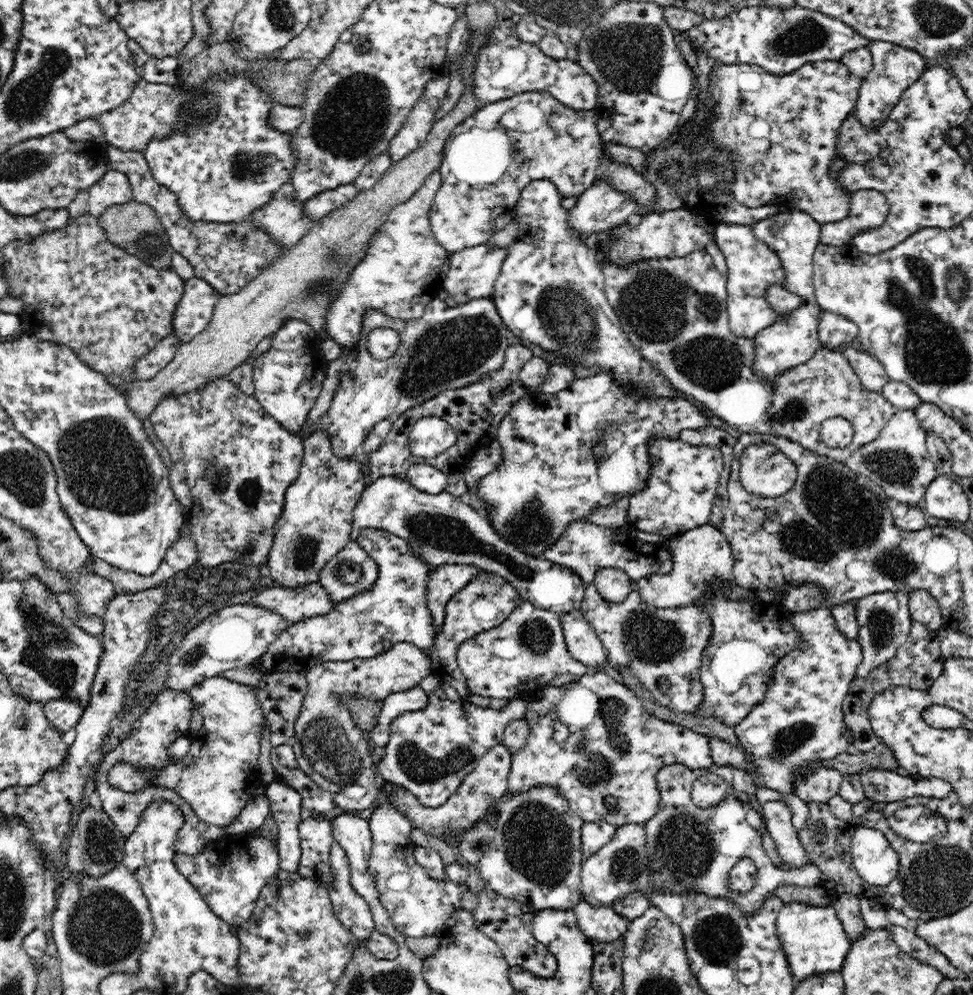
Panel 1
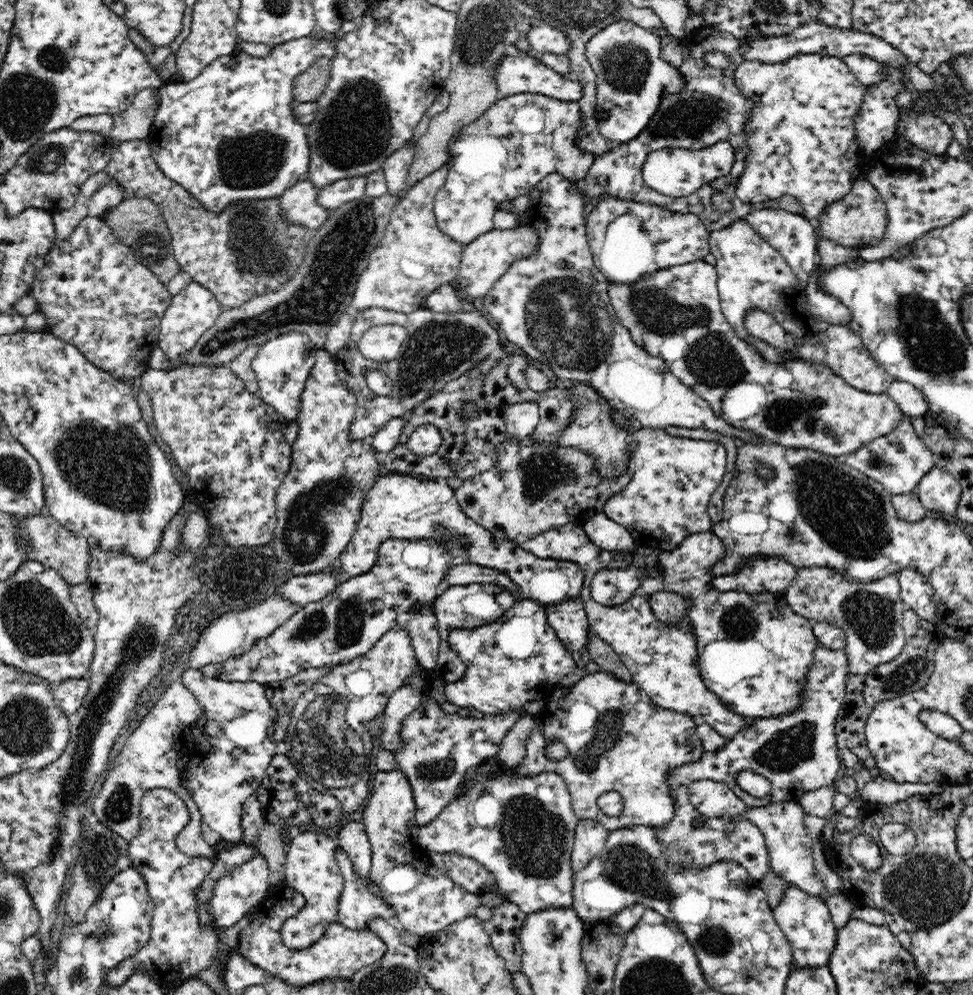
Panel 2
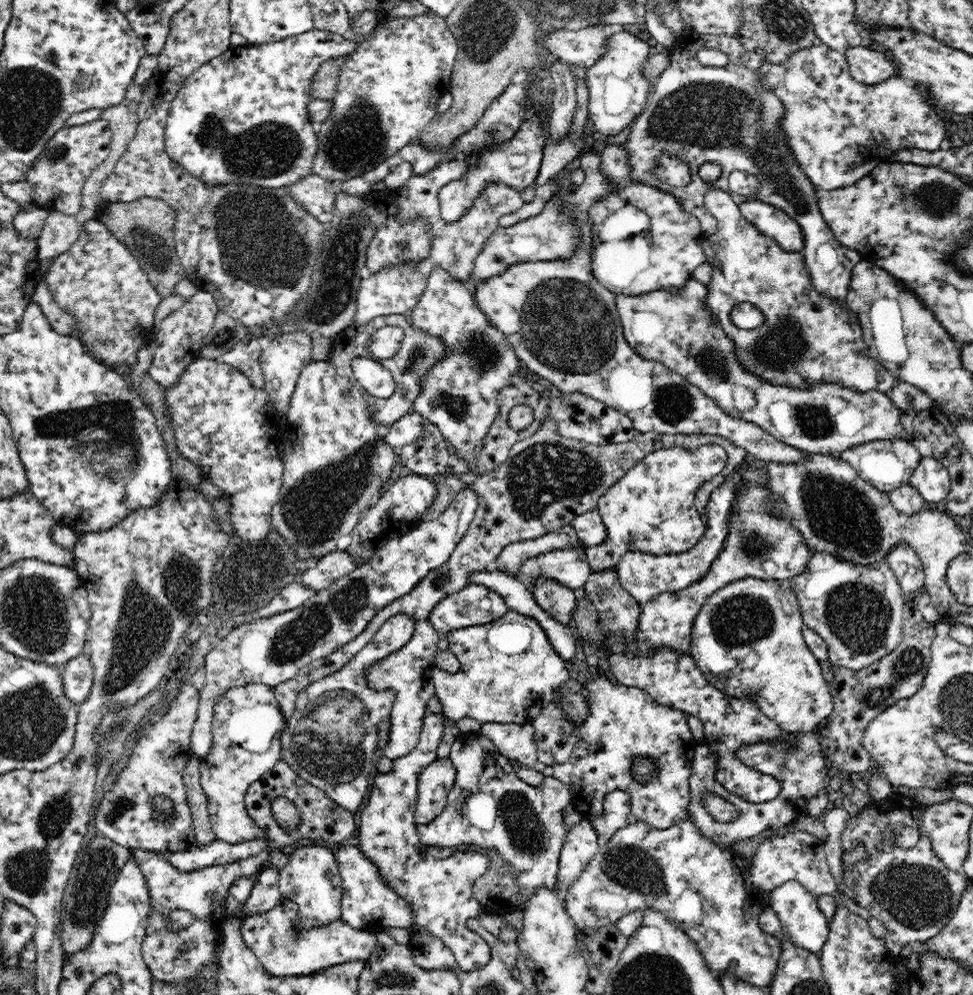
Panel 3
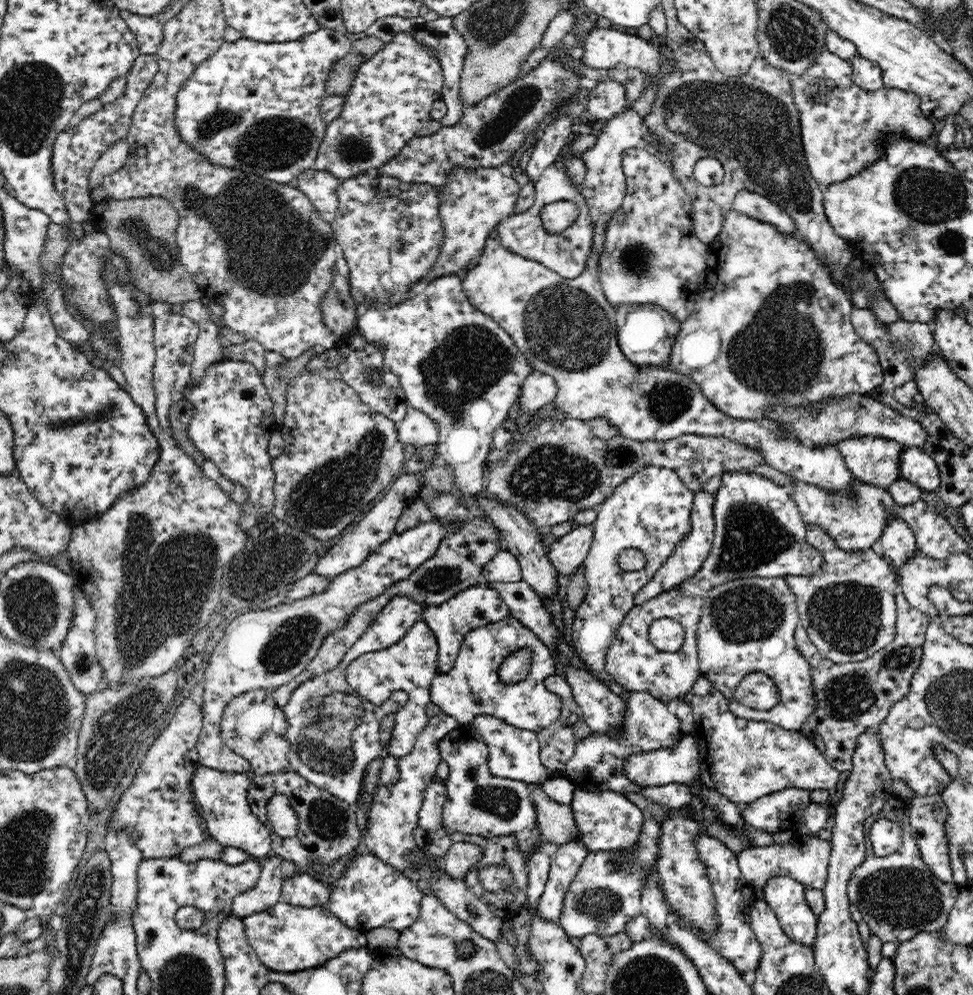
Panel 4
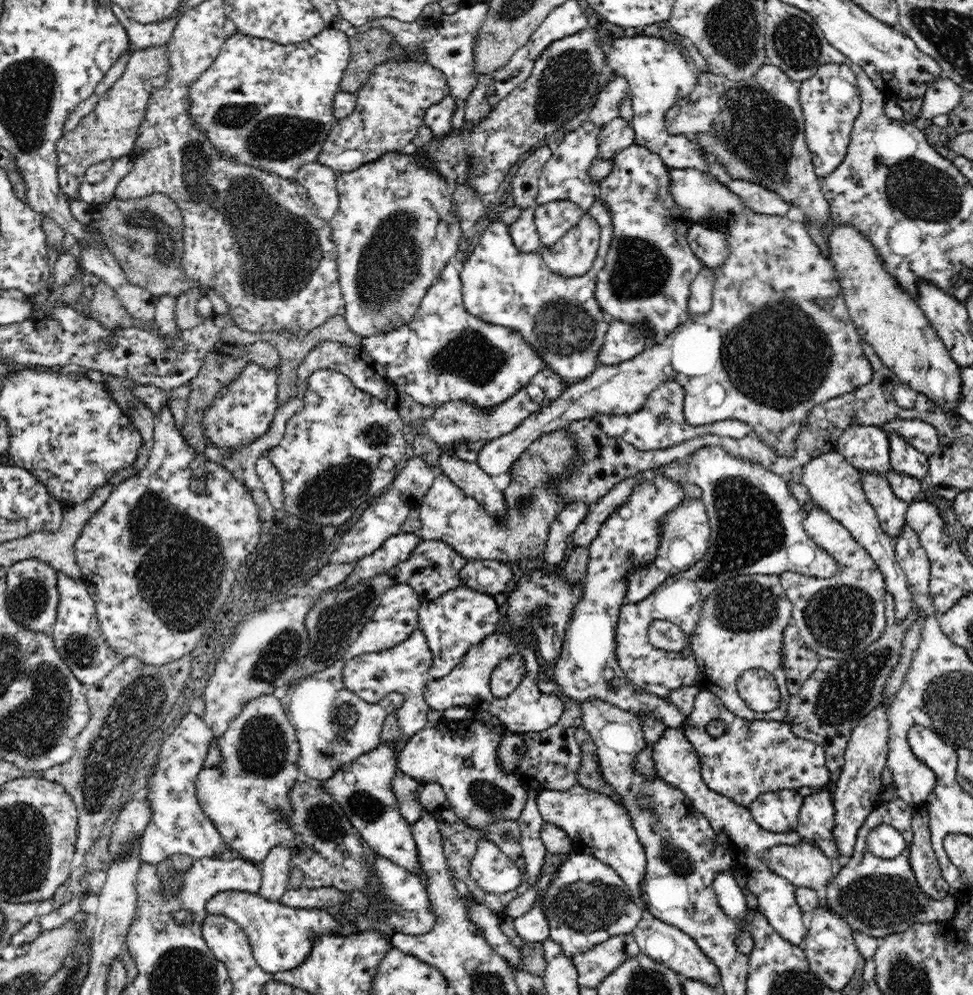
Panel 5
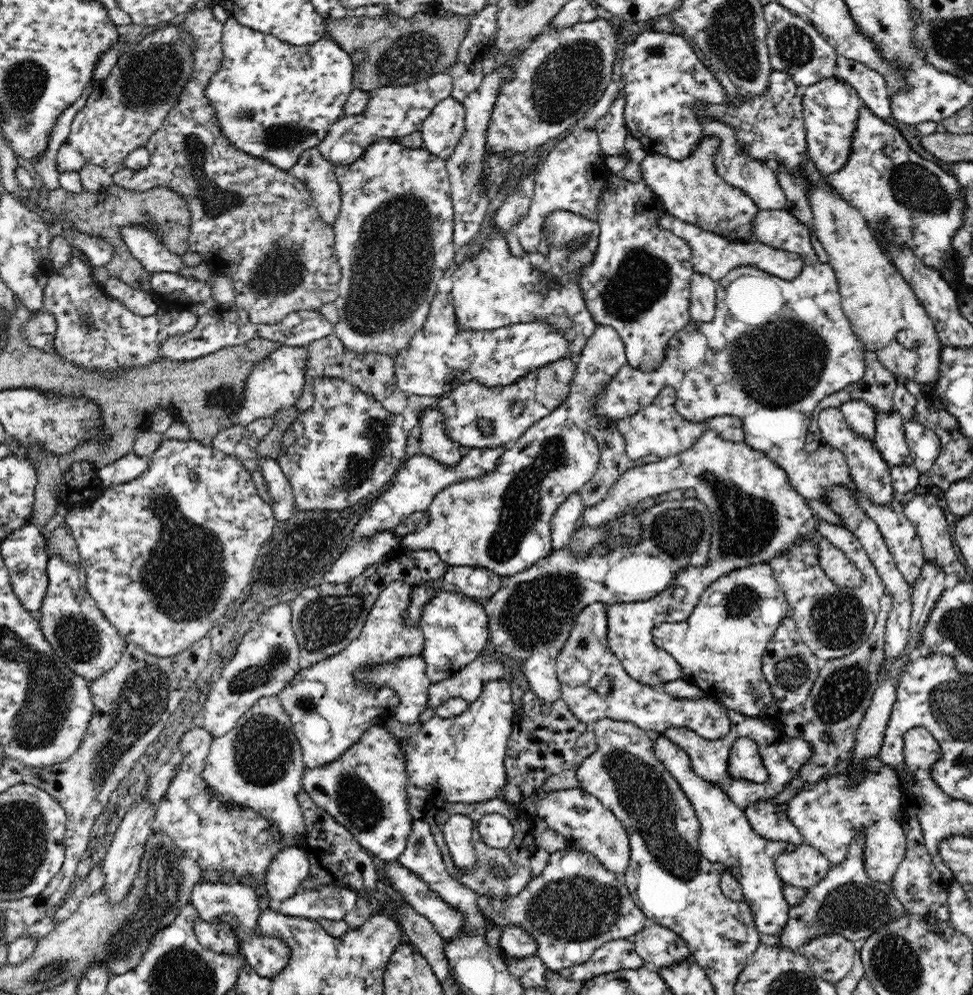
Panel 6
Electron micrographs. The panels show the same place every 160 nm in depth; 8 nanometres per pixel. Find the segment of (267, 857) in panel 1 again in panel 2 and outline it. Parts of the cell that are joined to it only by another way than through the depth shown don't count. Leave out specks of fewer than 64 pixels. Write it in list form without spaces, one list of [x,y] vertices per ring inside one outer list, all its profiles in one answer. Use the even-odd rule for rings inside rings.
[[[261,855],[252,858],[236,868],[232,868],[230,872],[224,874],[210,896],[210,909],[218,927],[232,927],[240,918],[244,918],[247,914],[251,914],[253,908],[265,897],[269,884],[269,866]]]

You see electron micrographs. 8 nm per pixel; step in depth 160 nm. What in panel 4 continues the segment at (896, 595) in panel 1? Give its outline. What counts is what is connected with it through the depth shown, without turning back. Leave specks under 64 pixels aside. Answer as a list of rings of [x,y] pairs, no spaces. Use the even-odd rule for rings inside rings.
[[[816,525],[807,528],[807,541],[822,553],[823,566],[817,572],[822,580],[790,580],[789,577],[785,580],[795,596],[799,624],[806,629],[821,657],[836,663],[858,662],[890,644],[896,634],[895,596],[900,590],[890,561],[880,554],[878,548],[856,552],[842,550],[824,529]]]

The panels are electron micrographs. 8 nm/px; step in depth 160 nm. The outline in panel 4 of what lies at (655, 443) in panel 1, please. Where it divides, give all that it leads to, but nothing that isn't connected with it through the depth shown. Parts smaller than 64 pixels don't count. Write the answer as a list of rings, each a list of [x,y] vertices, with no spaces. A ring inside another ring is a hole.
[[[646,466],[616,486],[614,494],[596,509],[597,517],[592,524],[594,540],[583,562],[588,590],[575,610],[572,640],[574,658],[583,662],[581,668],[602,684],[616,683],[604,667],[607,649],[612,646],[623,618],[635,605],[635,594],[654,577],[672,554],[673,548],[689,533],[693,500],[692,490],[677,472],[659,466]],[[624,549],[643,551],[647,558],[645,568],[632,572],[622,570],[618,558]]]

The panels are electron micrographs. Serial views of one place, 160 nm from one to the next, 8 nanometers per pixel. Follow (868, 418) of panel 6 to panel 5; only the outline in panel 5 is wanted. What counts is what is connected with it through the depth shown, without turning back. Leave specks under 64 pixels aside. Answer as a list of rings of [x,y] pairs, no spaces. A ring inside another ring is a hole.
[[[856,419],[844,430],[834,449],[859,471],[891,472],[889,434],[876,425],[862,425]]]

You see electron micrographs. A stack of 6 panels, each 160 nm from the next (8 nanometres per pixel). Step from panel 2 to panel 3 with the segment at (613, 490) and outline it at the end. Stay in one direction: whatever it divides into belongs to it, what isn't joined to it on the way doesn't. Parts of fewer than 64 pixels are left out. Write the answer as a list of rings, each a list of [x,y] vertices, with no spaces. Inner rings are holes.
[[[546,419],[534,436],[516,442],[512,446],[508,458],[500,466],[489,473],[469,478],[468,487],[478,495],[478,508],[470,522],[468,532],[461,538],[450,558],[442,566],[431,570],[430,574],[426,574],[420,580],[420,584],[408,591],[407,595],[401,596],[389,602],[383,609],[377,610],[363,633],[360,633],[355,639],[301,668],[294,678],[271,687],[280,709],[282,709],[285,721],[292,718],[295,700],[301,690],[348,664],[348,661],[372,640],[372,636],[376,634],[384,621],[393,614],[408,614],[414,619],[414,622],[428,620],[431,610],[438,602],[444,600],[448,594],[458,592],[468,586],[473,572],[482,572],[491,567],[505,546],[540,538],[544,534],[571,524],[576,516],[593,511],[597,508],[596,503],[600,497],[648,454],[652,454],[656,450],[675,447],[696,450],[700,446],[708,444],[722,447],[726,451],[727,461],[725,467],[716,476],[710,478],[708,482],[702,483],[695,492],[693,501],[704,522],[705,506],[710,493],[728,478],[740,462],[748,459],[748,452],[744,449],[717,435],[658,435],[652,432],[636,434],[630,442],[597,446],[574,438],[563,438],[559,434],[556,421]]]

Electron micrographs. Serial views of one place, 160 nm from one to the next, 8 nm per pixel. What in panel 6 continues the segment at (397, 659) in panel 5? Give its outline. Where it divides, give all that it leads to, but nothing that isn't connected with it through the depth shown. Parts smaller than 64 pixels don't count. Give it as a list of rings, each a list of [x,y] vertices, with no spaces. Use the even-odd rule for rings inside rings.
[[[422,654],[418,656],[408,656],[402,660],[386,662],[386,664],[376,664],[376,666],[360,666],[354,677],[358,679],[360,685],[364,687],[390,687],[399,696],[399,703],[395,706],[395,717],[402,723],[414,724],[420,722],[418,717],[428,708],[428,688],[431,680],[426,674],[427,664]]]

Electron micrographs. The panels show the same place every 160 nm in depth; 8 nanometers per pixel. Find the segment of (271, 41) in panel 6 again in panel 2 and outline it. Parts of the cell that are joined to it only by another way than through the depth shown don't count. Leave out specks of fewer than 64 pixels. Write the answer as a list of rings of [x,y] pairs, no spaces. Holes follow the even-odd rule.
[[[310,34],[273,45],[271,53],[262,58],[236,48],[211,62],[190,82],[165,80],[157,88],[159,107],[146,137],[158,168],[210,211],[223,211],[228,205],[241,200],[276,198],[296,182],[306,180],[311,160],[310,147],[305,125],[292,115],[296,104],[292,94],[294,78],[314,62],[333,59],[336,46],[337,40],[330,41]]]

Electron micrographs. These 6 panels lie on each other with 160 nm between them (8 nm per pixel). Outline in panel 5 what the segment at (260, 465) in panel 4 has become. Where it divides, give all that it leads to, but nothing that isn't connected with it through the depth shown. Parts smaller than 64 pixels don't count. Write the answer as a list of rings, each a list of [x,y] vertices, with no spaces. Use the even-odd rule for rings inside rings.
[[[249,363],[234,382],[222,388],[202,416],[202,428],[209,445],[216,445],[231,453],[241,446],[252,444],[256,438],[266,434],[280,406],[276,395],[278,376],[277,370],[267,370],[258,364]]]

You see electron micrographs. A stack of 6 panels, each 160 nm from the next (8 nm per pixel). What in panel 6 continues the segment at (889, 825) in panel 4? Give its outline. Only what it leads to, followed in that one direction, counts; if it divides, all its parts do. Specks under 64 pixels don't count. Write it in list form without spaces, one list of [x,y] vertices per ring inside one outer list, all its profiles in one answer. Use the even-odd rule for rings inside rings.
[[[885,764],[877,772],[861,772],[856,776],[863,776],[860,780],[851,779],[859,771],[848,770],[847,774],[838,773],[824,777],[813,783],[806,790],[801,790],[786,804],[786,817],[804,836],[804,845],[816,848],[831,864],[840,864],[846,859],[850,842],[858,830],[864,830],[866,846],[864,846],[864,868],[871,880],[876,882],[889,882],[897,871],[898,865],[906,856],[907,838],[905,837],[902,822],[897,820],[897,815],[903,810],[902,782],[897,772]]]

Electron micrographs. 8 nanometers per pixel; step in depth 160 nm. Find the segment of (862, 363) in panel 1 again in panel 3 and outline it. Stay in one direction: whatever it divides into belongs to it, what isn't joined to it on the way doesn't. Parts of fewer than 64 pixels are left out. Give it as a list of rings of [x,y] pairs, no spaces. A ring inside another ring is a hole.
[[[708,189],[705,208],[717,220],[716,232],[705,236],[706,241],[702,244],[707,262],[713,268],[711,281],[707,285],[708,311],[714,319],[718,319],[726,338],[734,343],[735,357],[740,365],[746,367],[744,370],[748,374],[771,382],[774,386],[788,388],[808,388],[812,384],[825,382],[858,392],[877,390],[888,394],[896,386],[898,379],[871,357],[864,343],[861,326],[853,324],[851,312],[845,304],[814,290],[803,253],[788,252],[773,238],[762,234],[743,217],[739,205],[732,201],[728,192]],[[740,303],[751,303],[760,310],[764,315],[764,324],[754,330],[736,327],[731,320],[731,313]]]

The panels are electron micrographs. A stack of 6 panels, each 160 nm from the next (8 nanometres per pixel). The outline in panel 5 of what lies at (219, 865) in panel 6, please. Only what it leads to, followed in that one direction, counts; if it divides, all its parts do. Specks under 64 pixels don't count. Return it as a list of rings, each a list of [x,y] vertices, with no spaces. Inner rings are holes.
[[[186,713],[178,727],[161,745],[152,764],[148,786],[140,794],[146,796],[152,814],[150,823],[140,836],[139,858],[142,862],[155,865],[172,858],[174,854],[187,855],[193,860],[207,857],[221,859],[232,855],[218,829],[206,817],[196,795],[198,773],[205,767],[204,760],[212,740],[212,729],[203,717]]]

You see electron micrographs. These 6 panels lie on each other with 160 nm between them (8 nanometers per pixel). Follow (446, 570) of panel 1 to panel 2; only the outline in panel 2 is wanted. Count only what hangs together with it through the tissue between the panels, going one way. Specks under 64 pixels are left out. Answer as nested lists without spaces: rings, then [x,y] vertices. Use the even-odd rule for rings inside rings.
[[[463,563],[460,565],[452,565],[448,568],[446,577],[443,579],[440,590],[449,586],[466,586],[472,584],[488,584],[505,586],[508,592],[511,592],[517,601],[522,600],[522,595],[518,593],[518,587],[506,575],[500,571],[480,566],[476,563]]]

